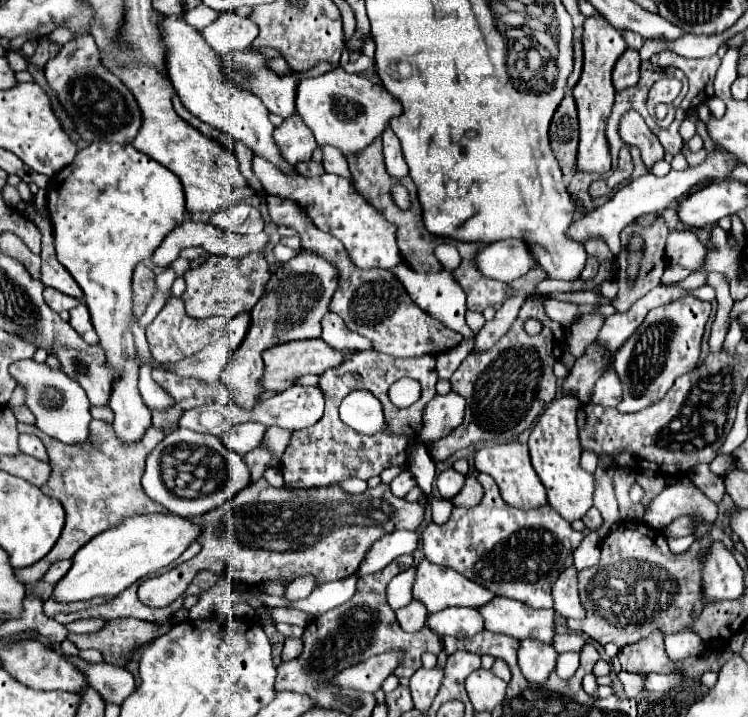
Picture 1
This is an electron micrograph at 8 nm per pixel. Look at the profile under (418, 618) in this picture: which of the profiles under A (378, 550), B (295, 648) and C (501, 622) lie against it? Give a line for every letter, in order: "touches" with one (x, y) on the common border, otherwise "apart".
A: apart
B: apart
C: apart

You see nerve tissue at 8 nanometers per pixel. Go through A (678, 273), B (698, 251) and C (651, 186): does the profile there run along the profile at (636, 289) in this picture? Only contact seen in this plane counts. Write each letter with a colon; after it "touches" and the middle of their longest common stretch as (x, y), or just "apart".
A: touches (662, 274)
B: touches (664, 248)
C: touches (622, 229)

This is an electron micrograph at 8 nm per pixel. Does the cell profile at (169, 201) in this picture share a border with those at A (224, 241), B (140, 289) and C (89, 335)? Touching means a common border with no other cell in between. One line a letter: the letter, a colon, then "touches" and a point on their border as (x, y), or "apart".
A: touches (165, 237)
B: touches (132, 288)
C: touches (91, 320)

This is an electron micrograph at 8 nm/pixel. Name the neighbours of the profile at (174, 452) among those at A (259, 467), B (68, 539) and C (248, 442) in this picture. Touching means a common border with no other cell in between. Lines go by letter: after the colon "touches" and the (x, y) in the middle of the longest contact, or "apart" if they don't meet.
A: touches (247, 467)
B: touches (143, 475)
C: touches (230, 448)

